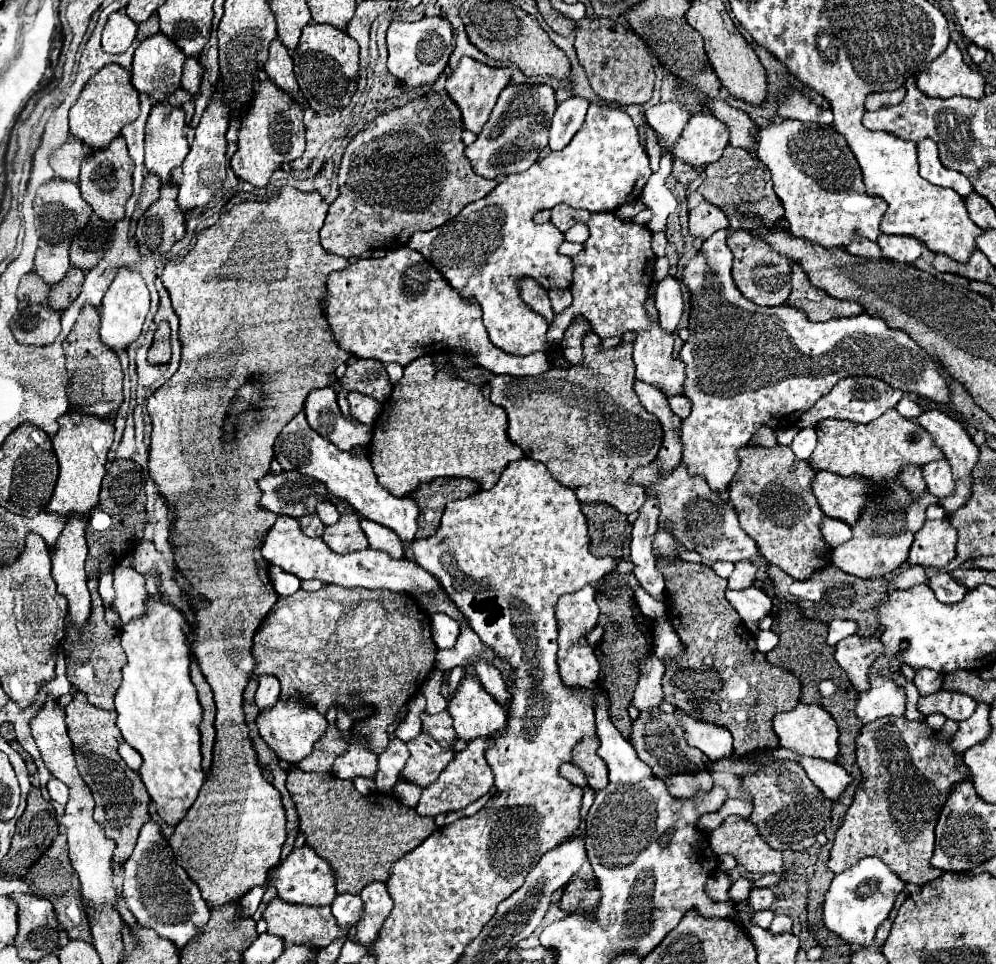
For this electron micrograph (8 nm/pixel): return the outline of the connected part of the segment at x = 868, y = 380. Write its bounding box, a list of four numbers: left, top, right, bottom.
[800,376,904,428]

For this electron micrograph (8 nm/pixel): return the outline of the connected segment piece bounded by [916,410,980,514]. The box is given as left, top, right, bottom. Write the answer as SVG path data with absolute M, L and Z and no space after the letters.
M930 410L930 412L922 412L916 422L928 430L932 436L934 436L934 442L938 442L938 446L944 450L944 456L946 460L950 462L952 466L952 472L954 472L954 480L958 484L958 490L954 492L954 496L948 496L946 500L940 500L940 506L946 510L946 514L952 514L954 510L958 510L960 506L966 504L966 500L972 496L972 470L980 458L980 450L978 446L972 442L972 438L968 436L968 432L960 426L960 422L952 420L950 416L946 416L944 412L938 412L938 410Z

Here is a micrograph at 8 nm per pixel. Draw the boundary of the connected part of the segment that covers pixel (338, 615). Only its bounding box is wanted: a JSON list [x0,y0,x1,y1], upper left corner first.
[252,586,436,754]

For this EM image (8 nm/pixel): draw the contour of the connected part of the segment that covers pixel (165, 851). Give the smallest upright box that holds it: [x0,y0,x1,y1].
[122,818,210,948]

